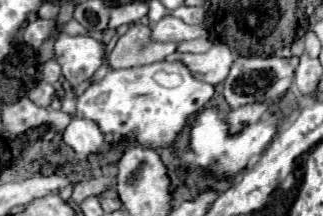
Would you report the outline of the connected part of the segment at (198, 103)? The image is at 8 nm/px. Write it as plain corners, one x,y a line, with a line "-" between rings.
159,60
149,66
109,70
77,98
77,118
93,120
103,134
119,134
143,148
173,148
191,116
203,110
213,94
215,88
193,78
183,62

